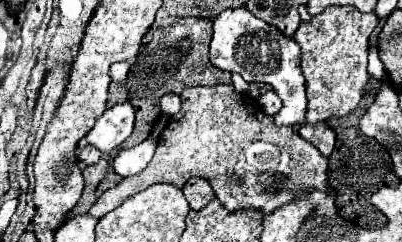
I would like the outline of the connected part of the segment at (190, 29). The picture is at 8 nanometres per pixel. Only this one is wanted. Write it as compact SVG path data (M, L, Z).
M183 18L169 28L153 28L153 40L141 48L137 54L135 64L127 76L127 90L129 100L135 106L135 130L131 138L125 142L125 148L131 148L143 142L155 118L161 114L159 98L167 92L181 94L187 86L217 86L217 84L231 84L231 74L217 70L209 64L209 42L213 34L213 22L207 18Z

